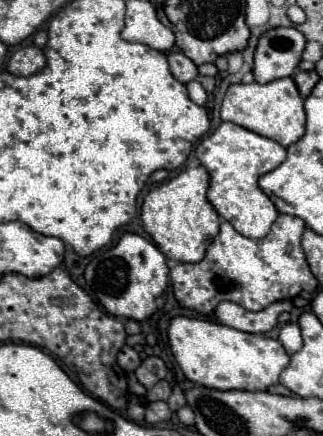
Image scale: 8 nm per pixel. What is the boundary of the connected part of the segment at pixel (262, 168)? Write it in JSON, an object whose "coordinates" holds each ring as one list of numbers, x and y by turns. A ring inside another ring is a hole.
{"coordinates":[[223,122,213,134,201,140,195,152,201,164,211,174,211,186,207,198,215,206,219,216,231,222,231,226,247,238,267,236,279,212,275,204,269,200,269,196,259,188,259,178,275,170,285,160,287,150,271,138,255,134,239,124]]}

